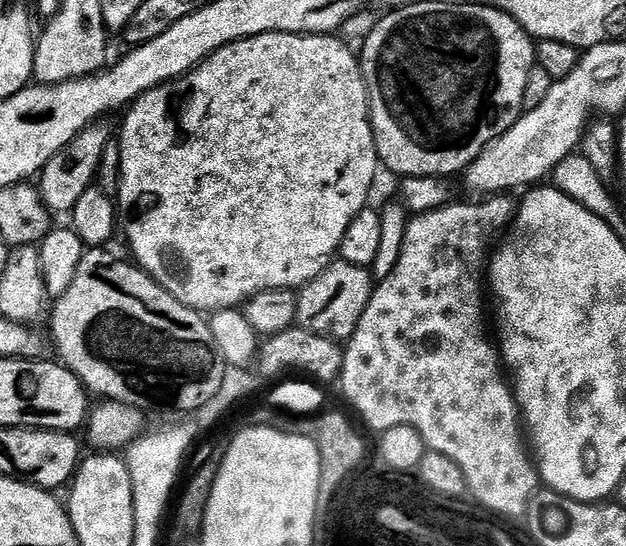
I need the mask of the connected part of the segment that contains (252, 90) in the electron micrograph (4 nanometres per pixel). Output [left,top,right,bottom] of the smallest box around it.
[118,32,378,314]

